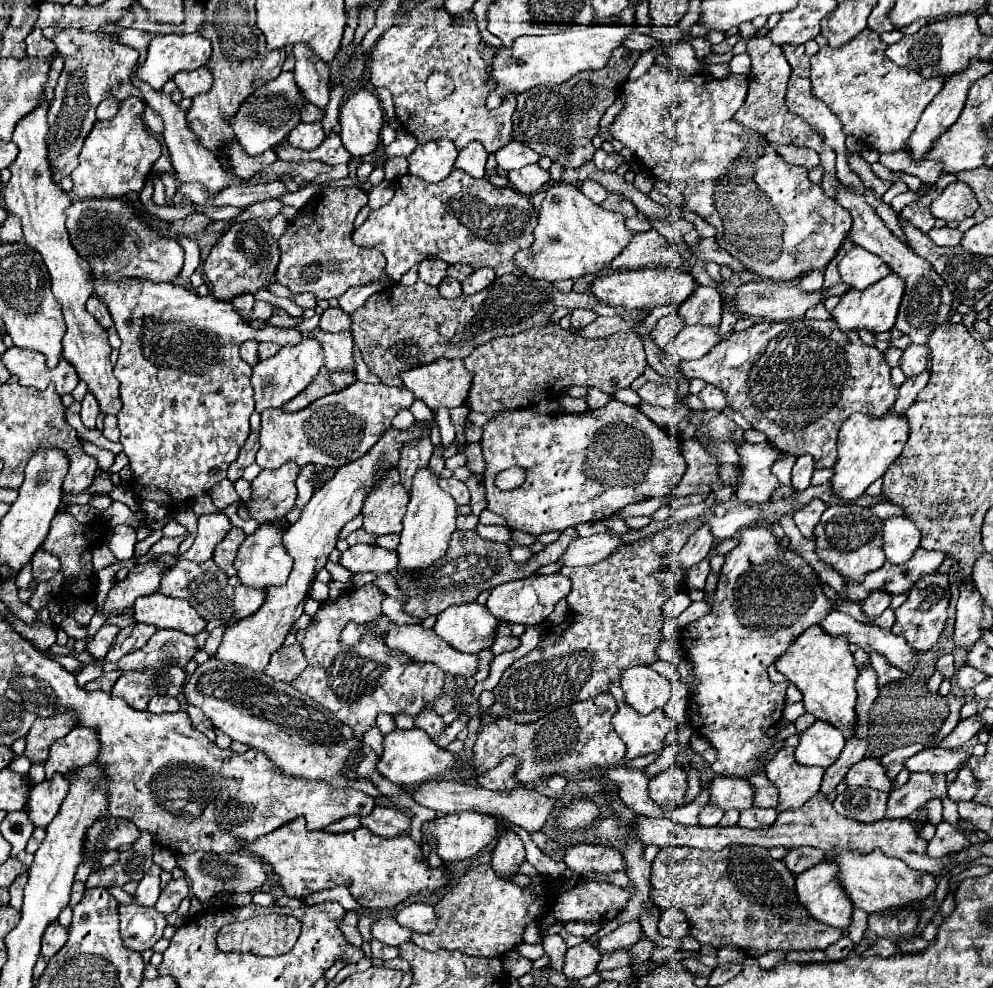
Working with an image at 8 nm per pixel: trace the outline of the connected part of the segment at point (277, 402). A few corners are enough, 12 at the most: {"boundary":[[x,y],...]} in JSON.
{"boundary":[[315,339],[253,367],[255,411],[277,409],[315,379]]}

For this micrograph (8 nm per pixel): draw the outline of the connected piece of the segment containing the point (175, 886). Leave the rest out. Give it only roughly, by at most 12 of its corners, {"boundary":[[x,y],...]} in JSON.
{"boundary":[[173,879],[163,891],[155,909],[161,915],[177,911],[189,895],[185,879]]}

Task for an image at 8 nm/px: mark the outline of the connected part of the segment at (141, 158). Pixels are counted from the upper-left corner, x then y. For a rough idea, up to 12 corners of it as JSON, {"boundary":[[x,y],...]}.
{"boundary":[[145,105],[97,121],[71,173],[73,197],[139,193],[161,155]]}

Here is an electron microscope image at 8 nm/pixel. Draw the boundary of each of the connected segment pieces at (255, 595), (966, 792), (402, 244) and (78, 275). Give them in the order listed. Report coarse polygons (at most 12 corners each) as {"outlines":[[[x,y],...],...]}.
{"outlines":[[[235,589],[235,621],[253,615],[265,601],[265,589]],[[963,767],[949,785],[953,801],[971,801],[975,777]],[[461,169],[395,181],[353,241],[385,279],[338,298],[352,314],[423,259],[497,277],[533,245],[531,199]],[[43,101],[13,133],[3,199],[41,253],[73,363],[107,415],[121,411],[107,329],[85,309],[93,273],[65,229]]]}

